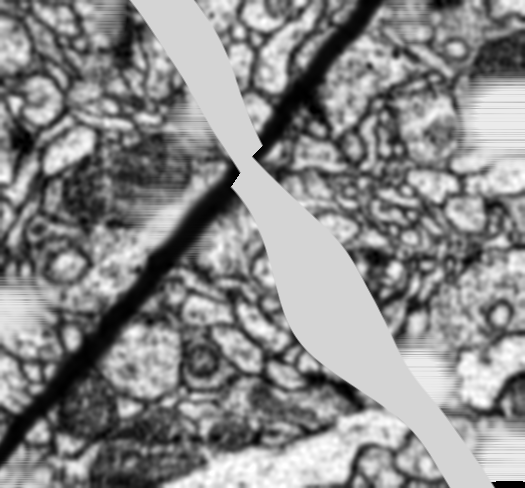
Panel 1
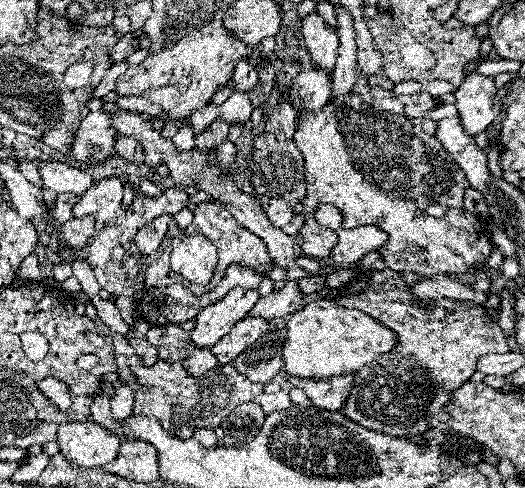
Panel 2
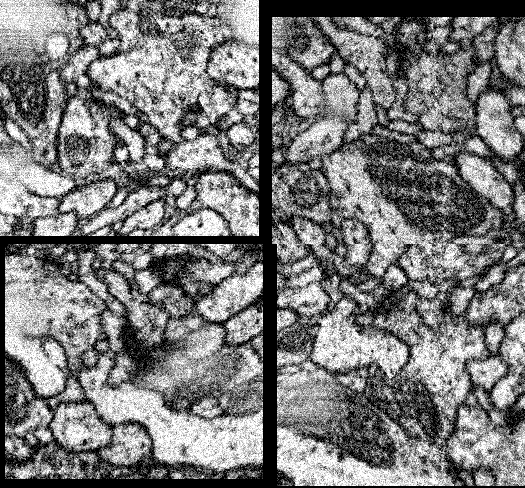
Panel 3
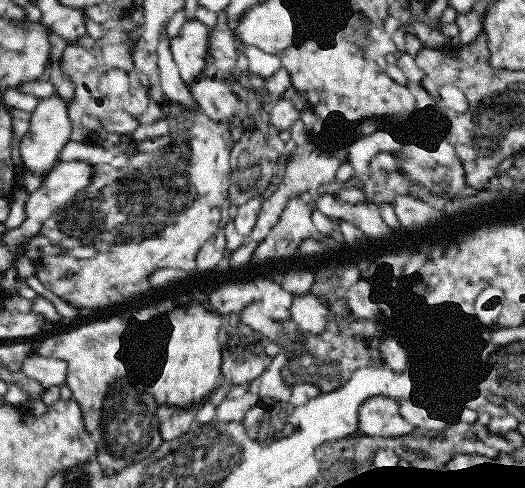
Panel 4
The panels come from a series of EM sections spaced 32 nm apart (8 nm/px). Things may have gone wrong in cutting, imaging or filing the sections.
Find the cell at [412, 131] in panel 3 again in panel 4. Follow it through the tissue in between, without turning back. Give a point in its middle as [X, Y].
[157, 129]

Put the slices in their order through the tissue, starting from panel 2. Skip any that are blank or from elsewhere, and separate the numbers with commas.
2, 4, 3, 1

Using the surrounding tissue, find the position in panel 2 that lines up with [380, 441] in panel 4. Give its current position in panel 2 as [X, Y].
[135, 486]

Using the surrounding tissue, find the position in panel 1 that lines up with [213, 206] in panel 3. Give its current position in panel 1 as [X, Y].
[319, 210]

